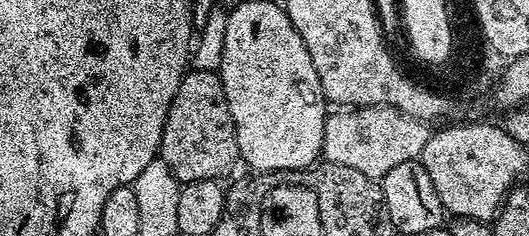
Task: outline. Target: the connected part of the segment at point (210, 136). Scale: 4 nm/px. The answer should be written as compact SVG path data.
M195 68L183 73L183 81L177 86L177 94L167 111L158 159L180 185L202 180L222 181L223 176L234 170L235 163L240 163L233 114L218 72Z

